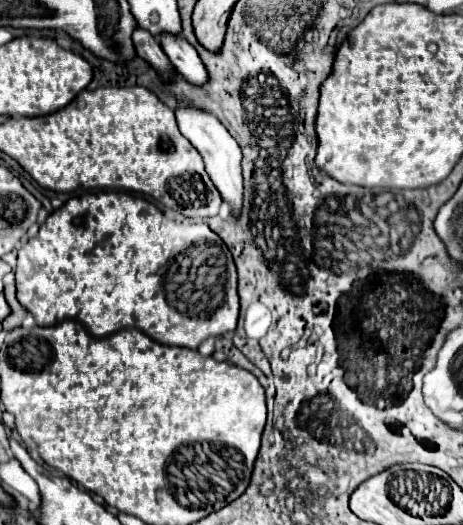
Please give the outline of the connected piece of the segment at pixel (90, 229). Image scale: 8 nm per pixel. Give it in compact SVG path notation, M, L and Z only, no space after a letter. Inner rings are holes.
M98 192L98 194L82 194L70 198L66 204L62 204L58 210L54 210L44 224L40 224L40 230L36 236L32 236L20 250L18 250L18 264L16 264L16 296L18 302L36 318L36 324L40 326L54 326L58 322L78 318L86 326L92 336L108 336L122 328L138 328L144 334L148 334L152 340L160 344L170 346L184 346L184 348L198 348L198 344L210 336L222 336L224 332L234 332L238 322L238 294L236 294L236 266L232 260L232 254L228 246L206 226L206 224L194 224L184 226L174 220L168 220L152 202L130 196L126 192Z

